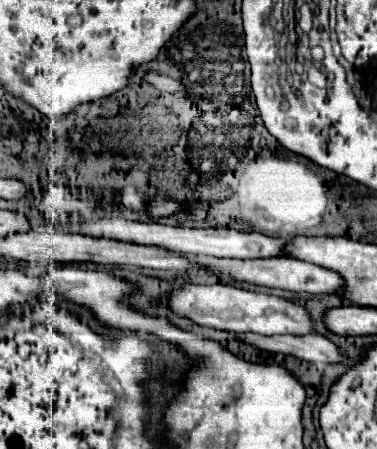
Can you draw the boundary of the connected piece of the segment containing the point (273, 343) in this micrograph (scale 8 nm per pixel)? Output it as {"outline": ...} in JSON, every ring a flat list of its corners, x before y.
{"outline":[[244,334,240,336,244,342,258,346,260,350,268,350,274,354,286,354,286,356,296,356,306,362,314,364,336,364,344,360,344,354,340,348,330,342,326,336,320,334,308,334,308,336,250,336]]}

